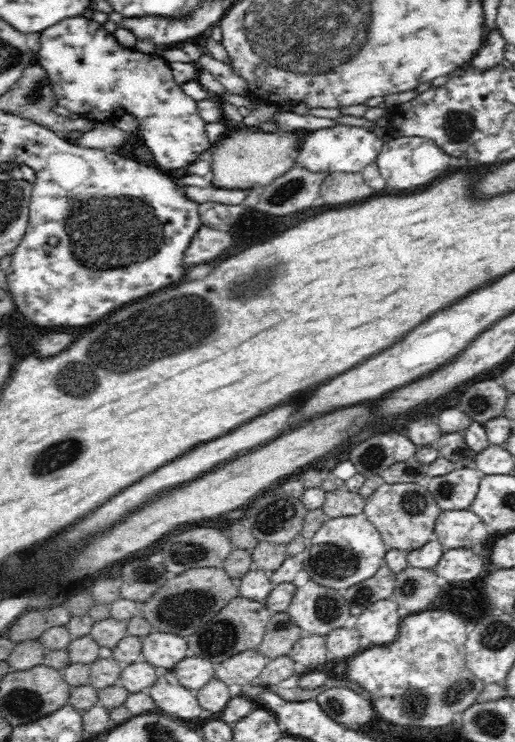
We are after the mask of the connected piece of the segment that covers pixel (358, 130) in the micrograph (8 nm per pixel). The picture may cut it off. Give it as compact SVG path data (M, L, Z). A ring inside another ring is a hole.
M338 125L332 128L322 128L307 131L303 143L295 156L296 166L303 166L312 172L361 172L361 170L376 160L382 140L364 127Z

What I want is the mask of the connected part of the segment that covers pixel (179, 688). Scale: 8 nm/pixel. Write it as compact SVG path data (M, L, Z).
M173 670L158 672L156 682L146 691L152 697L157 710L174 714L178 718L208 718L212 713L200 707L193 690L184 688Z

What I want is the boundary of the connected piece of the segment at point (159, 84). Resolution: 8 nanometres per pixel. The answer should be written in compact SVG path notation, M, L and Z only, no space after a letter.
M67 18L45 28L40 33L40 49L35 62L46 71L48 81L56 97L56 105L80 115L81 122L114 123L125 115L132 115L139 124L138 133L150 150L154 160L164 168L185 168L198 156L211 147L207 137L205 120L200 117L197 100L188 96L172 77L169 62L161 56L148 56L134 52L119 44L114 34L90 18Z

